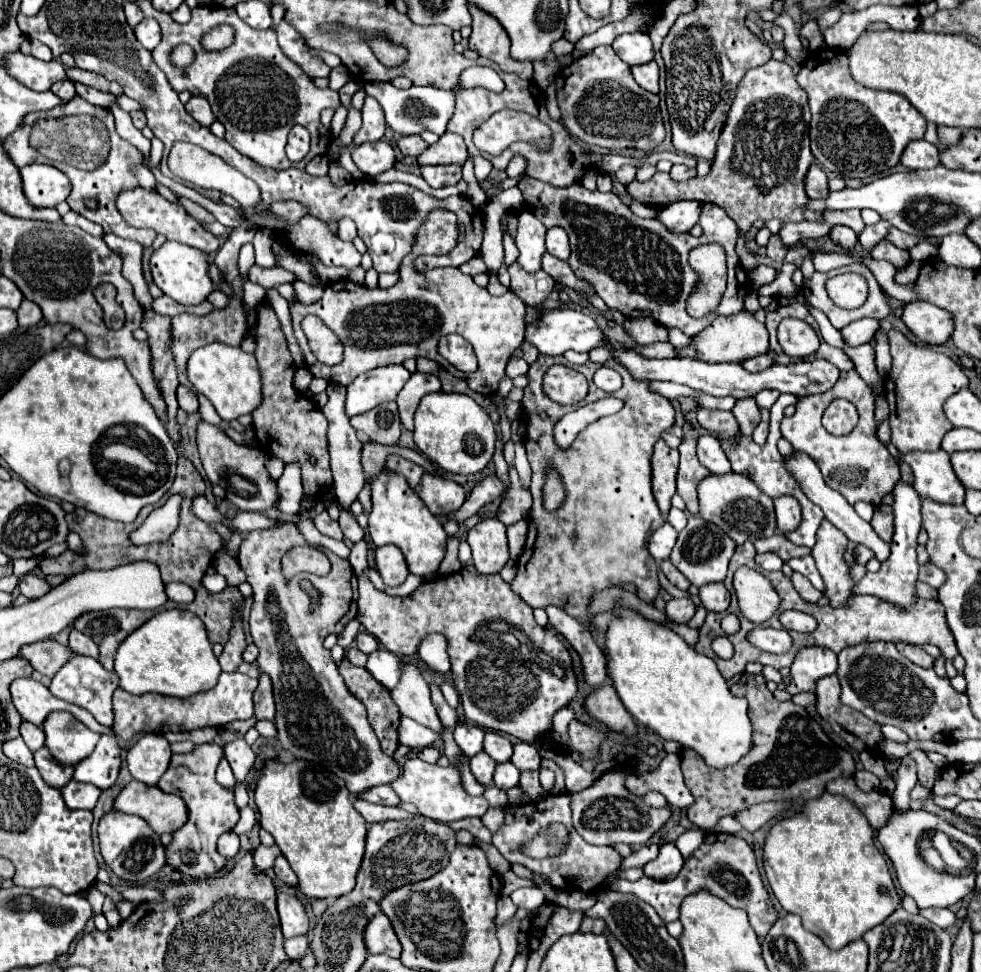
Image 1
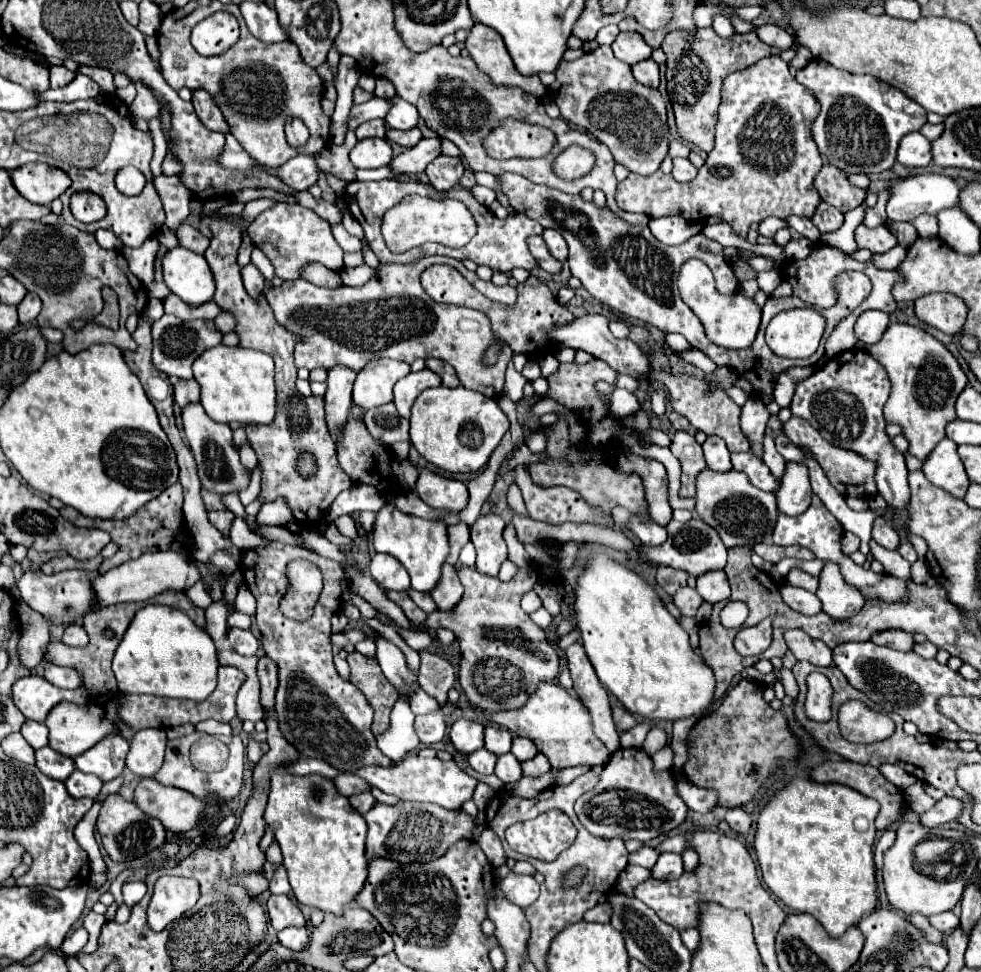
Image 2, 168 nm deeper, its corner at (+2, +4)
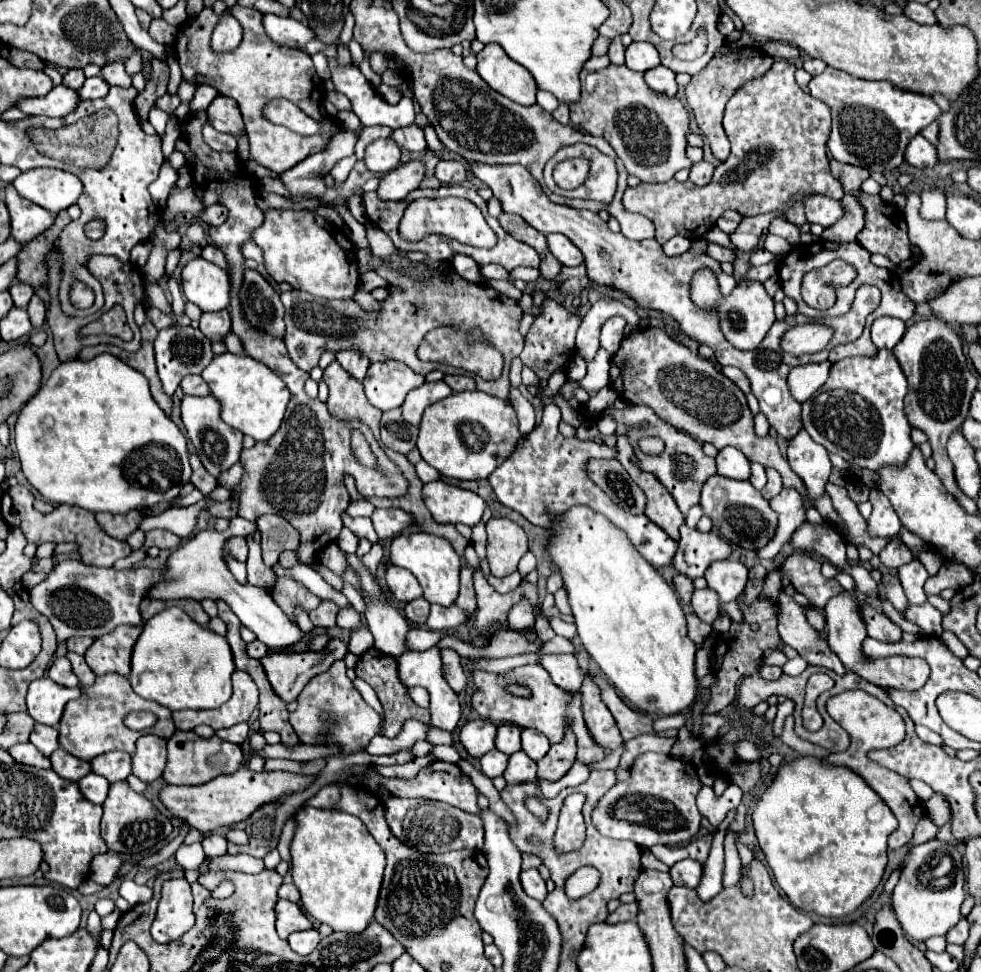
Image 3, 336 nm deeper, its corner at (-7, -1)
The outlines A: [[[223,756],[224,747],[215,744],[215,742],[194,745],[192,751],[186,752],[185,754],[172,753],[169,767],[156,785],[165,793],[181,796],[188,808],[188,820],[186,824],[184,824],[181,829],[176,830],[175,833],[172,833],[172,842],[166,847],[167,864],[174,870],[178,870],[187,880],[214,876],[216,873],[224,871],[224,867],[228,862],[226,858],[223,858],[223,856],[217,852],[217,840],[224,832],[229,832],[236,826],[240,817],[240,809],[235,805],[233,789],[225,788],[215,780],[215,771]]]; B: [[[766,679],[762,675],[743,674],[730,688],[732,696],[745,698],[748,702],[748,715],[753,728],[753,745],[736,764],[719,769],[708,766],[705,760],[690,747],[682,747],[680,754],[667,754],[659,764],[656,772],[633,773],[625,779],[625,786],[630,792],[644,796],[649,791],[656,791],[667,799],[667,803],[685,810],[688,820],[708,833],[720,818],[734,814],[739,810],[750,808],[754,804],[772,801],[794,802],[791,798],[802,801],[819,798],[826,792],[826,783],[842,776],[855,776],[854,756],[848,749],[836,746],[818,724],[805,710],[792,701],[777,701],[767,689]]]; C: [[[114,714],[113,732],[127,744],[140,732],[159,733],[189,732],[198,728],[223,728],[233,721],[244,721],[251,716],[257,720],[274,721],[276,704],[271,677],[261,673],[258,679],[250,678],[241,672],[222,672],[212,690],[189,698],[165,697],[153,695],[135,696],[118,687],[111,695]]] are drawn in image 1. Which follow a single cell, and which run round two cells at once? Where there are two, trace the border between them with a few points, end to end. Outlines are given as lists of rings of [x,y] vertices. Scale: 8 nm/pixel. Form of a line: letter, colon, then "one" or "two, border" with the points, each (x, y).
A: one
B: two, border (679, 754), (682, 778), (693, 797), (693, 802), (685, 810)
C: two, border (258, 679), (252, 695), (254, 715)

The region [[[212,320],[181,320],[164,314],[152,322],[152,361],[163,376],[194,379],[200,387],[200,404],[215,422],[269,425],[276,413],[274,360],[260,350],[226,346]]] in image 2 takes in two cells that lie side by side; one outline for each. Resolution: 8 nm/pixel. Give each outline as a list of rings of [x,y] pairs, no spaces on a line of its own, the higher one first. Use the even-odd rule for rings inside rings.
[[[164,314],[156,322],[152,322],[152,361],[154,367],[163,373],[163,376],[176,376],[180,379],[194,379],[192,364],[194,360],[206,352],[208,348],[214,348],[222,343],[223,335],[215,327],[212,320],[181,320],[171,314]]]
[[[223,343],[208,348],[192,364],[194,380],[200,387],[200,404],[215,422],[269,425],[276,413],[274,360],[260,350]]]

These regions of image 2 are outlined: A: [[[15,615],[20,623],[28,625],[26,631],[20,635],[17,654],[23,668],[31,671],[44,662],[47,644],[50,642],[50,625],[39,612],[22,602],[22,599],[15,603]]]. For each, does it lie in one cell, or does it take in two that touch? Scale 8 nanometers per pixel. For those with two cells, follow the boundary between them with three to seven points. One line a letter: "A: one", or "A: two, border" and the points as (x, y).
A: one

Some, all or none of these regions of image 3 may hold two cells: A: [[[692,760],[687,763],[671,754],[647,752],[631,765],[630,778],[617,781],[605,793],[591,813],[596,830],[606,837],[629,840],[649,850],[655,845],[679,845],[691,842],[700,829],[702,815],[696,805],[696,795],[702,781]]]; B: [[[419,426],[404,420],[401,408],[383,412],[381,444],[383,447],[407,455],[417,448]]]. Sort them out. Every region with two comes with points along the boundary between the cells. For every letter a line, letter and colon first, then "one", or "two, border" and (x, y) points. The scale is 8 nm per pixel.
A: one
B: one

